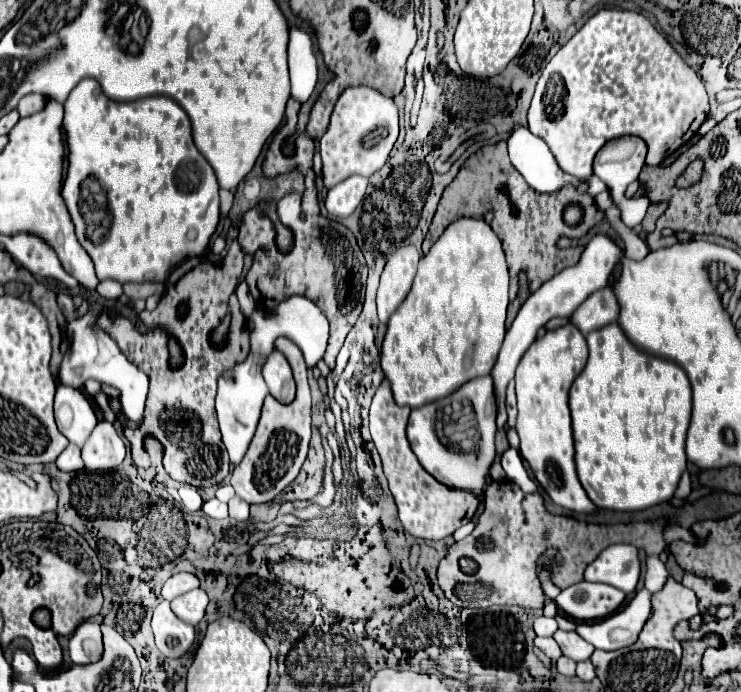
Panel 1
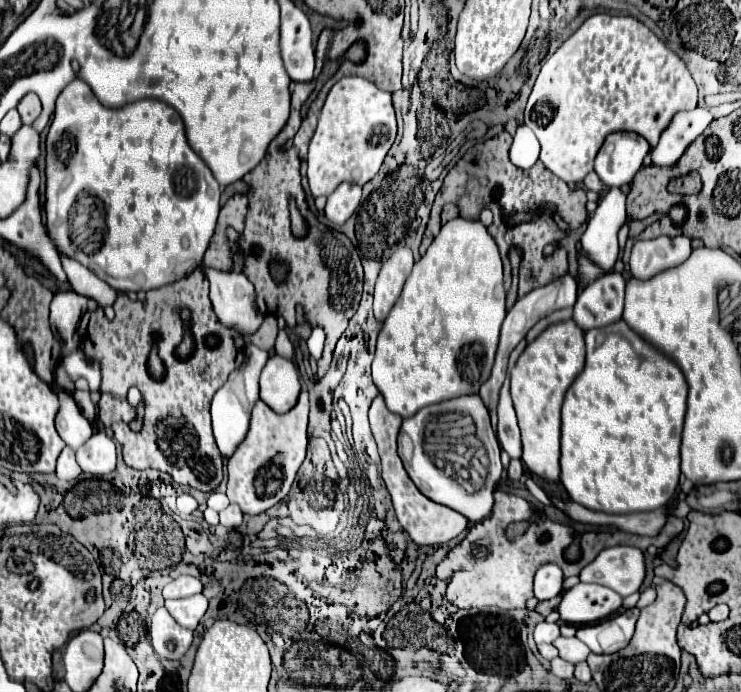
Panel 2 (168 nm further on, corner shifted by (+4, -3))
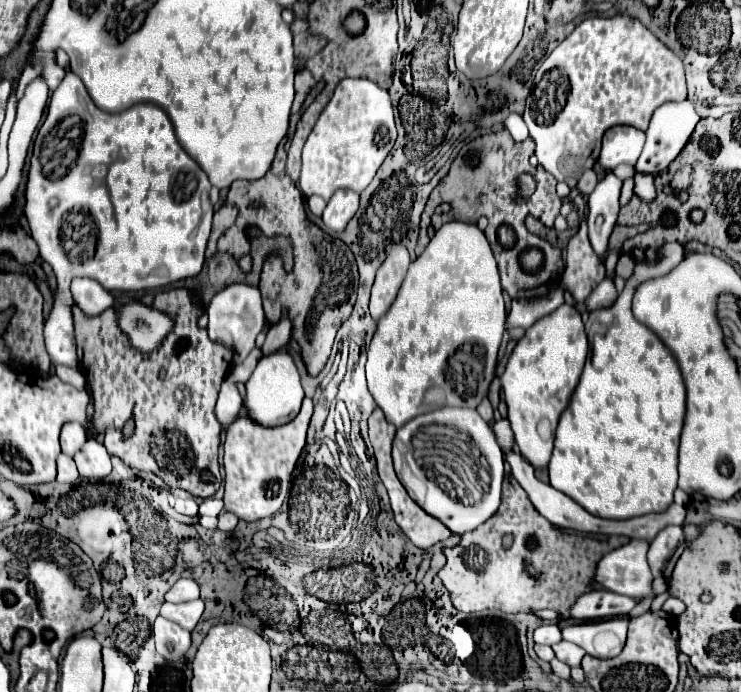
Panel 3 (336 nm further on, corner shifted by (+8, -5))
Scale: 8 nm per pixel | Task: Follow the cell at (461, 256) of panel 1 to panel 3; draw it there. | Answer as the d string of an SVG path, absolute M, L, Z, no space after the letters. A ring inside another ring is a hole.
M450 221L446 225L442 225L436 235L430 239L428 247L424 249L424 253L410 263L408 275L398 291L396 301L392 303L392 307L388 309L388 313L378 321L378 331L374 333L370 347L368 347L368 361L366 361L366 379L368 379L368 389L374 397L374 401L378 403L378 407L384 411L386 419L390 423L394 423L396 427L402 427L404 423L408 423L410 419L414 419L416 415L422 415L426 411L434 411L442 405L450 405L450 407L476 407L478 401L482 401L482 397L486 395L492 379L494 379L494 369L496 369L496 355L498 355L498 347L502 341L502 333L504 333L504 319L506 319L506 311L504 311L504 299L502 299L502 289L500 289L500 277L498 277L498 267L496 267L496 259L492 255L492 249L488 245L488 239L484 237L484 233L472 225L472 223L460 223L460 221Z

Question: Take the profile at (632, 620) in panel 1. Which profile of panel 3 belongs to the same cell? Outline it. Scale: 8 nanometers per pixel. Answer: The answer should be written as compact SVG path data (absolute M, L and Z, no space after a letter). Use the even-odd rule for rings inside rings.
M614 617L600 623L582 623L562 629L562 637L580 645L588 655L598 659L616 657L624 643L628 631L628 617Z

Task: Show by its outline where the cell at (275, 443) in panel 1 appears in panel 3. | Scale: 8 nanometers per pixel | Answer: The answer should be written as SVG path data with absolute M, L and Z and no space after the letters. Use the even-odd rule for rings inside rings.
M304 397L300 413L286 425L264 427L242 415L228 429L224 441L224 507L244 521L258 521L274 515L292 485L292 471L306 443L306 429L312 417L312 399Z

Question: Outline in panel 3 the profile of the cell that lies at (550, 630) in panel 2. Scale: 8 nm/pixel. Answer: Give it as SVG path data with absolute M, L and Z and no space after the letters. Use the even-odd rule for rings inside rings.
M546 623L546 625L540 625L536 631L534 631L534 641L536 643L542 643L542 645L554 645L562 639L560 635L560 627L556 623Z

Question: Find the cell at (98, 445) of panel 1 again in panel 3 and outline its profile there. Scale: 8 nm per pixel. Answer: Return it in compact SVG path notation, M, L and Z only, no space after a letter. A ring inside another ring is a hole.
M88 439L84 443L84 447L74 455L74 461L76 461L82 477L104 479L112 471L110 455L108 455L106 447L102 443L98 443L96 439Z

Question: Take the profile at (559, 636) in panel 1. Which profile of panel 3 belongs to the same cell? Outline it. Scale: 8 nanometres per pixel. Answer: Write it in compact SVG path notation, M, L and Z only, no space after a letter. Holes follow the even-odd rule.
M560 641L560 643L552 645L552 649L554 649L556 657L558 657L560 661L568 663L570 667L578 667L580 661L582 661L582 657L586 655L582 647L578 647L578 645L574 645L574 643L568 643L568 641Z

